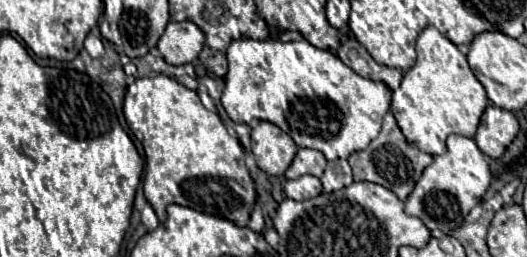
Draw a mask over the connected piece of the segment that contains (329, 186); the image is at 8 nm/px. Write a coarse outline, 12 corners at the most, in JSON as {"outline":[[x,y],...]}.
{"outline":[[346,159],[328,161],[320,177],[324,191],[332,193],[352,183]]}

